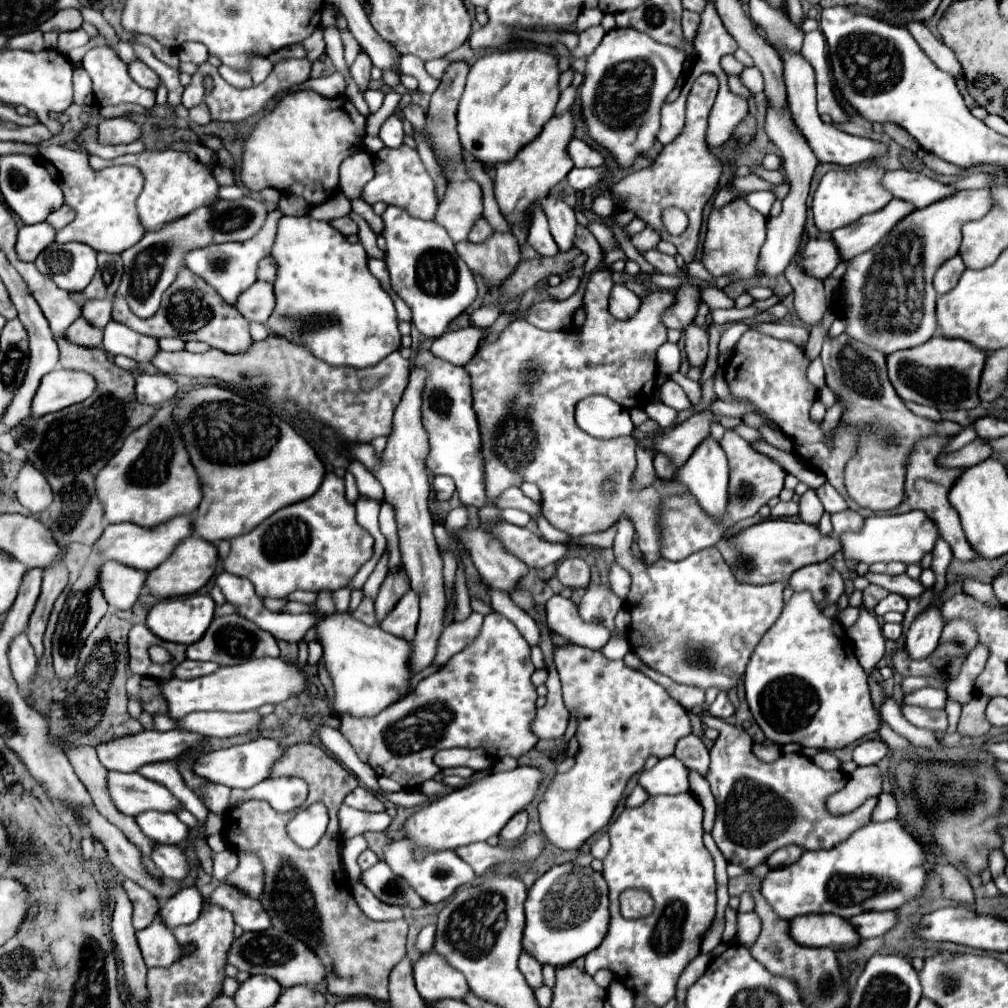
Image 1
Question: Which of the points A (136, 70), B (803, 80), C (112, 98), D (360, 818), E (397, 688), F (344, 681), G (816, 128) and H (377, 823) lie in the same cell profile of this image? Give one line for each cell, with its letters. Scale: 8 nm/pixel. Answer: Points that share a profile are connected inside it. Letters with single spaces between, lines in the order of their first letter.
A
B G
C
D H
E F

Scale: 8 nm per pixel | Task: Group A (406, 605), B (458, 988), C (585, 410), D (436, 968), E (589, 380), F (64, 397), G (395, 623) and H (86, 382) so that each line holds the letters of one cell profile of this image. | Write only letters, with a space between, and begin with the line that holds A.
A G
B D
C
E
F H

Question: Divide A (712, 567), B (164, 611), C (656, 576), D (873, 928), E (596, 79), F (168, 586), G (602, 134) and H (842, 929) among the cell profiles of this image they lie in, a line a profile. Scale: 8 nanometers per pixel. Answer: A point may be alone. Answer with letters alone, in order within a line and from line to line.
A C
B
D
E G
F
H

